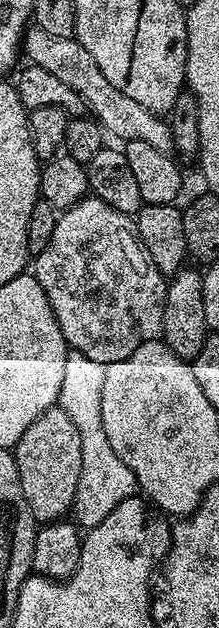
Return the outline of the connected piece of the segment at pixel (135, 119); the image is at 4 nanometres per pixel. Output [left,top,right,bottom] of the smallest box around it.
[23,24,173,154]

